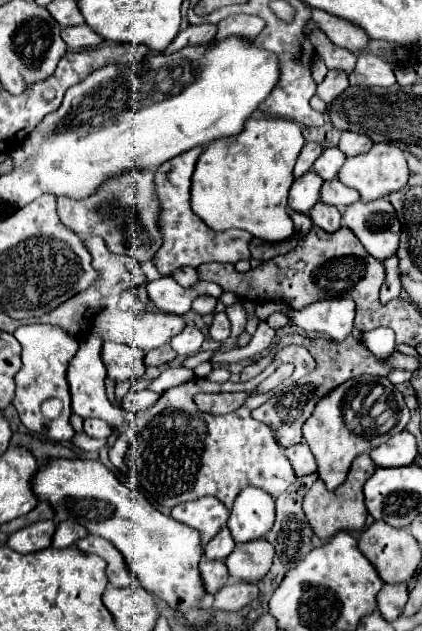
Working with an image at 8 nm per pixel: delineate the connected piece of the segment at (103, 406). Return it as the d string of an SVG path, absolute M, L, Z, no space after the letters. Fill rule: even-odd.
M94 327L82 341L80 341L80 349L78 353L72 357L70 367L68 367L68 385L72 385L72 411L83 419L94 417L108 421L108 425L112 425L112 429L122 427L128 419L128 413L116 405L110 405L106 391L104 391L104 379L106 379L106 367L100 359L100 349L102 349L102 337L98 333L98 329Z

